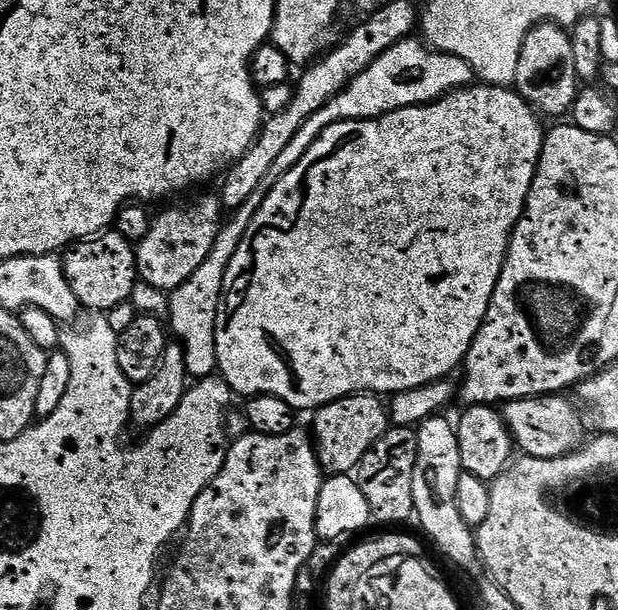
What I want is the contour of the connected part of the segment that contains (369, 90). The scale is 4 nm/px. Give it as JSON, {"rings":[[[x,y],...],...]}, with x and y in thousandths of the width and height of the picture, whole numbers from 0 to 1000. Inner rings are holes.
{"rings":[[[659,61],[636,72],[587,118],[573,130],[540,162],[531,164],[510,189],[492,198],[489,210],[479,216],[460,248],[453,251],[419,307],[408,316],[405,326],[393,331],[377,348],[379,359],[367,357],[354,374],[350,395],[324,441],[298,461],[283,477],[272,484],[272,513],[275,507],[277,544],[290,549],[291,567],[301,579],[301,598],[309,623],[325,625],[341,620],[353,608],[353,587],[350,585],[350,520],[353,518],[353,493],[359,489],[359,462],[362,448],[382,415],[388,408],[388,395],[395,395],[395,382],[401,382],[401,369],[408,369],[408,356],[430,328],[432,316],[450,302],[498,251],[498,244],[540,202],[553,202],[560,195],[608,195],[613,189],[626,189],[629,182],[644,182],[649,175],[680,175],[686,169],[701,169],[704,162],[728,154],[749,143],[762,141],[769,134],[767,115],[744,93],[725,90],[691,74],[681,62]],[[367,364],[367,366],[366,366]],[[282,541],[282,543],[280,543]]]}

